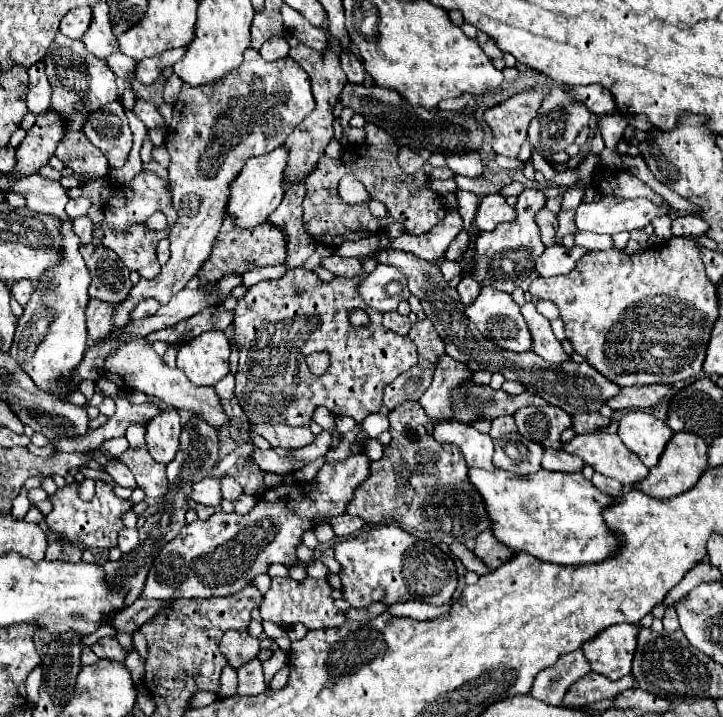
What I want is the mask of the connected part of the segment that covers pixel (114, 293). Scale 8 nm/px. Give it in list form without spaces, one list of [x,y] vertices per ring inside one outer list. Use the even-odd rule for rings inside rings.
[[[80,245],[80,253],[90,271],[92,283],[88,295],[106,303],[120,303],[130,291],[130,271],[120,257],[104,245]]]

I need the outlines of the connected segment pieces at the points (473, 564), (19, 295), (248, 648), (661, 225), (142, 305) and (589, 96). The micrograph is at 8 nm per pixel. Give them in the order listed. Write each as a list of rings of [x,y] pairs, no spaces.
[[[454,543],[454,545],[450,545],[450,551],[462,561],[462,565],[464,565],[468,571],[474,571],[474,573],[478,573],[478,575],[490,573],[490,569],[488,569],[488,567],[470,551],[470,549],[466,549],[466,545]]]
[[[16,281],[14,283],[14,287],[12,287],[12,295],[16,297],[16,301],[22,305],[22,307],[26,307],[26,303],[30,301],[30,295],[34,293],[34,287],[32,287],[32,283],[30,281]]]
[[[226,631],[220,641],[220,651],[226,655],[228,663],[238,669],[250,659],[254,659],[260,651],[260,643],[256,637],[248,635],[246,631]]]
[[[666,215],[656,217],[656,219],[652,221],[654,233],[656,233],[656,237],[658,237],[660,241],[668,241],[668,239],[672,239],[672,233],[670,233],[670,223],[672,223],[672,219],[670,219],[670,217],[666,217]]]
[[[154,299],[140,301],[140,303],[136,305],[136,309],[132,309],[132,313],[130,313],[130,321],[142,319],[142,317],[150,317],[150,315],[154,315],[154,313],[158,311],[158,307],[160,307],[160,303],[154,301]]]
[[[572,85],[568,89],[576,101],[586,103],[586,107],[594,113],[594,115],[606,115],[606,113],[616,113],[616,101],[614,95],[604,89],[602,85],[586,85],[586,87],[578,87]]]

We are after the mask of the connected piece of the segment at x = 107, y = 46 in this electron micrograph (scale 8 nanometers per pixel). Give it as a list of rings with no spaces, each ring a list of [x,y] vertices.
[[[102,1],[102,3],[94,5],[92,11],[94,11],[94,15],[92,15],[90,29],[84,33],[82,41],[90,53],[104,59],[104,57],[118,51],[118,41],[112,35],[112,23],[108,17],[108,3]]]

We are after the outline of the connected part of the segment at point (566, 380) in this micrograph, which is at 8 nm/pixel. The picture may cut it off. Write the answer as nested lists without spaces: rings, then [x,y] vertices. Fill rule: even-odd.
[[[390,249],[390,251],[386,251],[386,265],[392,265],[406,275],[410,293],[420,299],[426,317],[432,321],[434,329],[438,331],[440,339],[446,345],[446,353],[450,357],[454,357],[456,361],[462,361],[470,371],[484,369],[490,373],[502,373],[504,379],[520,381],[526,387],[526,391],[546,399],[550,405],[564,409],[568,415],[600,411],[600,407],[610,397],[616,397],[620,393],[618,385],[608,381],[594,367],[590,367],[586,361],[584,363],[564,361],[562,365],[550,365],[548,361],[542,361],[542,357],[538,357],[534,351],[510,353],[506,349],[500,349],[498,345],[494,345],[486,337],[482,337],[482,333],[478,333],[474,329],[474,325],[470,325],[470,319],[464,315],[464,305],[458,297],[458,291],[452,289],[444,281],[442,273],[440,273],[442,261],[438,261],[438,263],[422,261],[422,259],[414,257],[412,253]]]

